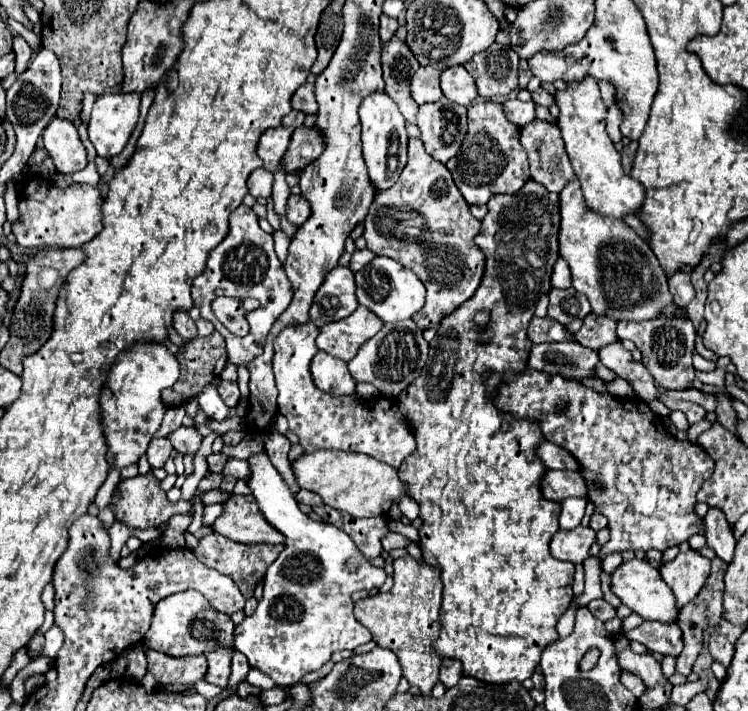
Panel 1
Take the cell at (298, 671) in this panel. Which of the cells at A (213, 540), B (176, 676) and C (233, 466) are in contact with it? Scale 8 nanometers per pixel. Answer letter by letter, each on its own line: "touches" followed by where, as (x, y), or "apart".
A: touches (271, 563)
B: apart
C: touches (249, 469)

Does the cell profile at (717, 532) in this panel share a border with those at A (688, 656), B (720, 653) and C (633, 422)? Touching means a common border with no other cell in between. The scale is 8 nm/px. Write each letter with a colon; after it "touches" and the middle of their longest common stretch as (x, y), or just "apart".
A: touches (722, 559)
B: apart
C: touches (703, 527)

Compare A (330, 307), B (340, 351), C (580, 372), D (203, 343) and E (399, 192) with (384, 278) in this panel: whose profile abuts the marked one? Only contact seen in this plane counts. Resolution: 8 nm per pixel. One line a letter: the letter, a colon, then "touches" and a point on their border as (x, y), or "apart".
A: touches (354, 289)
B: touches (372, 312)
C: apart
D: apart
E: touches (414, 273)

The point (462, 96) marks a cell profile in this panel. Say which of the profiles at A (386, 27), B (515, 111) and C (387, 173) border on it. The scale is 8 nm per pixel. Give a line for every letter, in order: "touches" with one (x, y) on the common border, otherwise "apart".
A: apart
B: apart
C: apart

